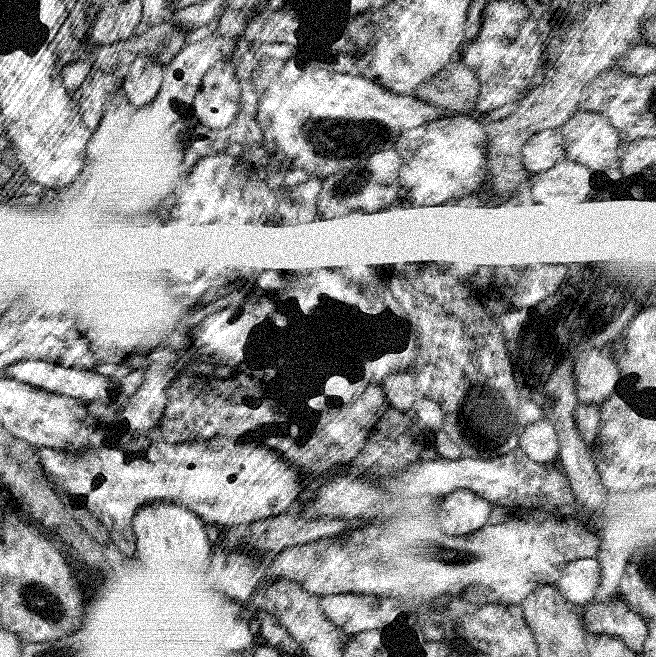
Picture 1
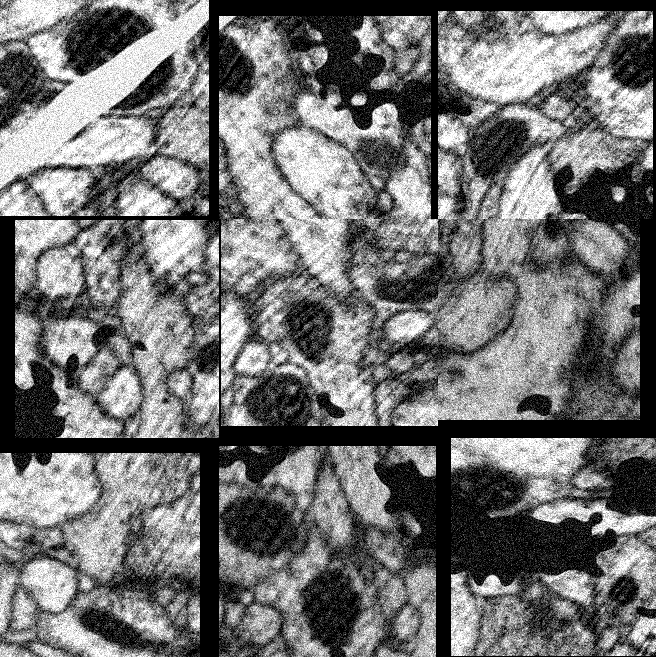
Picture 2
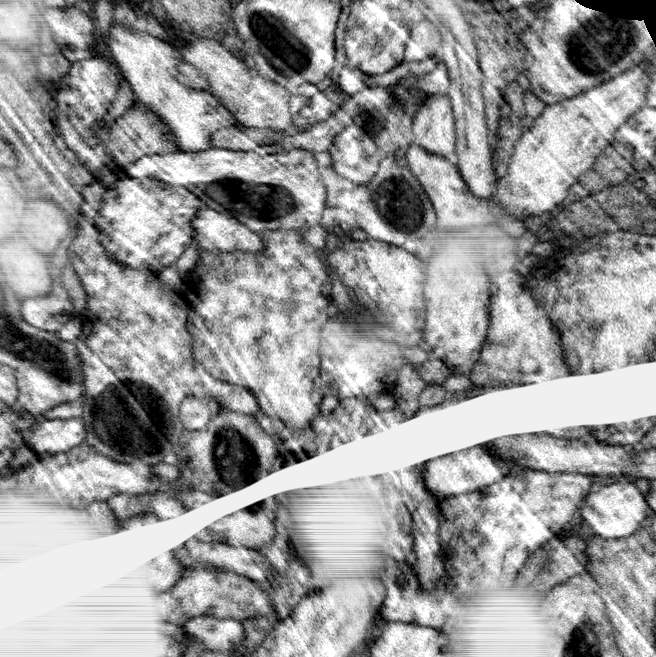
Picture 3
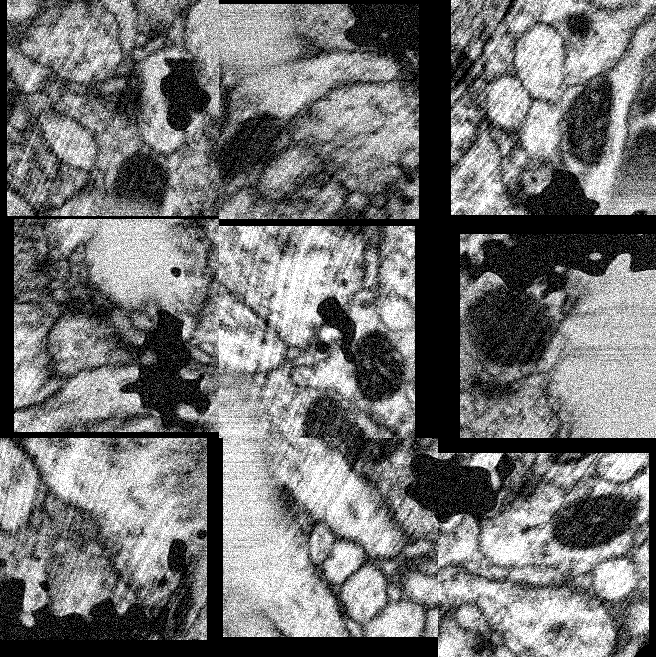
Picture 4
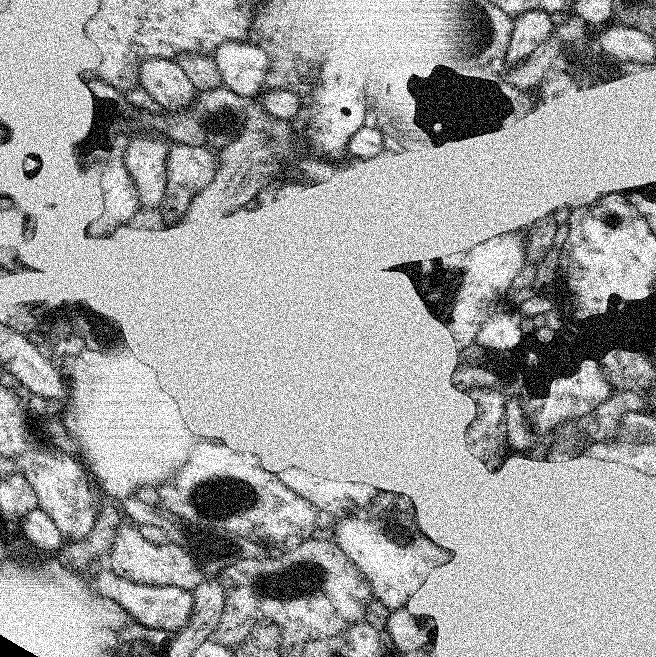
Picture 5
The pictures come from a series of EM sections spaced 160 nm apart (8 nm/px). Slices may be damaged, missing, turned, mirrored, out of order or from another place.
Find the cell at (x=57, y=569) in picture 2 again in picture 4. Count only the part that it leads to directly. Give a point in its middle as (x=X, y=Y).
(x=620, y=465)

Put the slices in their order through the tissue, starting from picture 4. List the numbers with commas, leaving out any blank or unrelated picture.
4, 3, 1, 5, 2

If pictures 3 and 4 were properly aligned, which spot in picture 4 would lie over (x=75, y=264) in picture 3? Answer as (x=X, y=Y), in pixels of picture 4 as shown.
(x=492, y=155)

